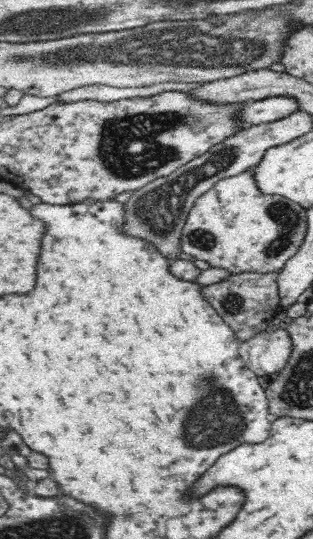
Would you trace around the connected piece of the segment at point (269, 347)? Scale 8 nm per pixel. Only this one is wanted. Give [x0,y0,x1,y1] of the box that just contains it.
[239,329,292,377]

